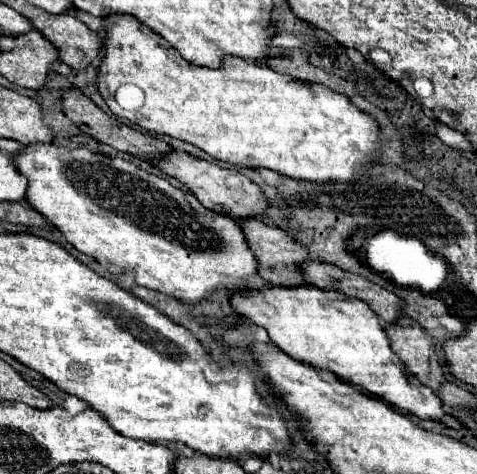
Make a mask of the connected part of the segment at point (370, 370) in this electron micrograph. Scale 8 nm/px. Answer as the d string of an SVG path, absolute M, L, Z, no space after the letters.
M313 285L301 289L265 287L251 295L233 295L231 305L237 313L267 329L269 339L289 357L315 369L335 373L339 379L359 385L389 405L417 415L419 419L441 421L441 399L415 375L407 371L403 361L393 353L385 327L375 311L361 299L349 299L341 293L323 291Z

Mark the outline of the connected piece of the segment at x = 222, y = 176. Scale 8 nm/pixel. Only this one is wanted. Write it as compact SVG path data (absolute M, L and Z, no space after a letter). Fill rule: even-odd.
M173 151L171 155L163 157L157 163L157 167L163 173L179 179L185 187L191 189L191 193L195 193L199 197L201 205L205 205L217 213L223 213L223 215L229 215L235 219L239 219L239 217L241 219L253 219L253 217L265 215L265 211L269 207L269 199L263 195L263 191L257 183L253 183L251 179L247 179L245 175L241 175L235 169L223 169L215 163L191 157L185 151Z

